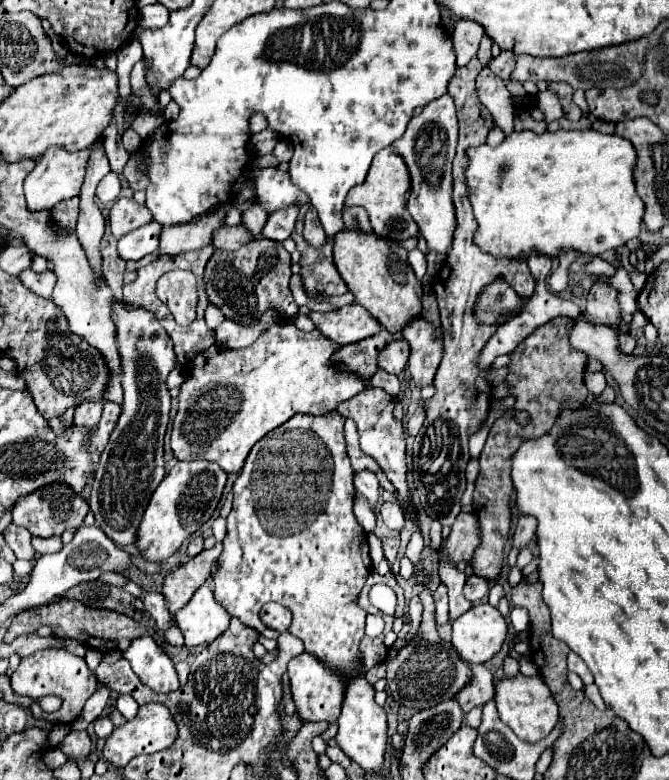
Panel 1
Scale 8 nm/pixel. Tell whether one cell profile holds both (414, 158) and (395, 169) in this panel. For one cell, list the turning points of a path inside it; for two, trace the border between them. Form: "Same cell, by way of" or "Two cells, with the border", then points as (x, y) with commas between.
Two cells, with the border (392, 146), (403, 158), (409, 170), (411, 194), (407, 201), (407, 209), (415, 220), (417, 227), (419, 227), (420, 235)

